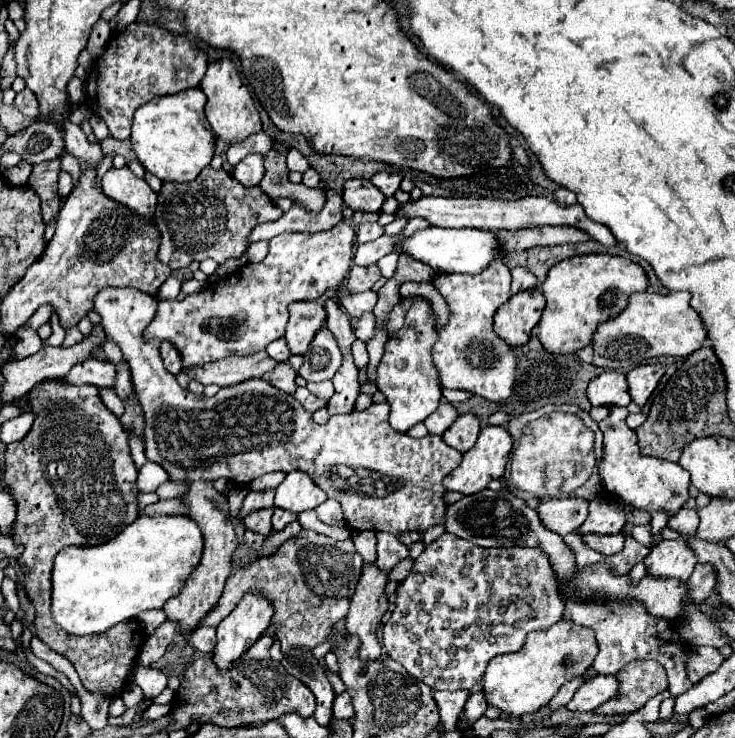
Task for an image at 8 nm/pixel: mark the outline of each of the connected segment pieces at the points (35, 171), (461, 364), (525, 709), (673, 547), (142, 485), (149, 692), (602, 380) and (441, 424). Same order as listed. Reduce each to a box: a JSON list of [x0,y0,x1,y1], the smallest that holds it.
[[28,159,62,223],[432,263,516,401],[482,619,598,719],[644,541,696,583],[138,461,168,493],[134,667,168,699],[588,371,630,407],[424,403,458,435]]

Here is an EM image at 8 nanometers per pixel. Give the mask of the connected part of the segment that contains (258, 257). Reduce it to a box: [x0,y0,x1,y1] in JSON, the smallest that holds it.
[248,243,268,261]

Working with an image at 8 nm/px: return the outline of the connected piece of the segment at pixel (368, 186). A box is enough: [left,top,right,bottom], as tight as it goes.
[342,179,386,211]

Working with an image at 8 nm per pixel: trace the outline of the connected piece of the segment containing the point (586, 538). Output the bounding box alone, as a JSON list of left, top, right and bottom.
[582,533,624,555]

